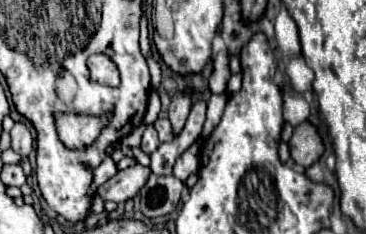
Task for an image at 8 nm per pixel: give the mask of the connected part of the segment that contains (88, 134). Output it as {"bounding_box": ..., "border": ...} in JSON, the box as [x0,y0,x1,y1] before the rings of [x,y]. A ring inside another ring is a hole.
{"bounding_box":[57,112,107,148],"border":[[[75,112],[69,114],[57,114],[57,130],[59,138],[65,146],[71,148],[85,148],[99,136],[101,128],[107,124],[107,116],[95,118],[95,116],[81,116]]]}

